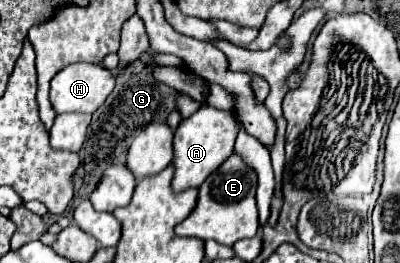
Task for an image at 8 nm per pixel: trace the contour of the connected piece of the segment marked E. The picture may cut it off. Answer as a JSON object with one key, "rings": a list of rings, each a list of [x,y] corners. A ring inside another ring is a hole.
{"rings":[[[229,156],[227,164],[211,176],[211,180],[203,182],[199,188],[199,198],[195,210],[175,226],[177,236],[191,236],[199,240],[215,240],[219,244],[231,246],[235,240],[253,238],[259,230],[257,204],[255,204],[255,172],[245,168],[239,156]]]}

